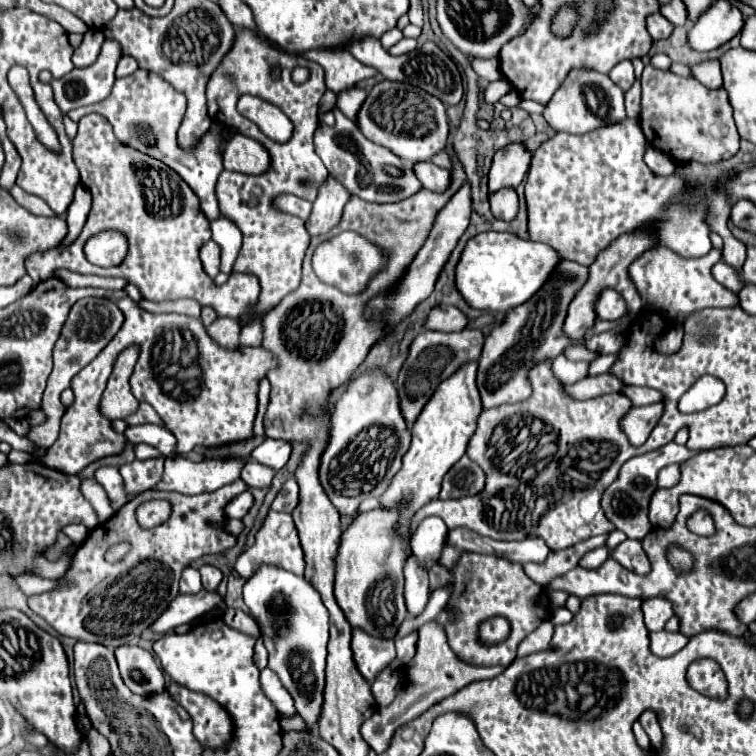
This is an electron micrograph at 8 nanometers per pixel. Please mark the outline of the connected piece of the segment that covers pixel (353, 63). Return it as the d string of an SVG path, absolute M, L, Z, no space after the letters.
M313 49L305 53L291 53L291 55L301 55L309 61L321 63L325 69L327 89L331 89L333 93L341 93L363 79L377 75L377 69L363 65L345 49Z

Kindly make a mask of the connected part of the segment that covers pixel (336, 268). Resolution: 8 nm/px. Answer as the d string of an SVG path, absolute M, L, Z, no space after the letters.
M345 231L341 235L321 243L313 253L313 271L317 273L317 277L349 295L363 291L367 281L377 271L381 271L383 265L385 265L385 257L383 257L381 249L351 231Z

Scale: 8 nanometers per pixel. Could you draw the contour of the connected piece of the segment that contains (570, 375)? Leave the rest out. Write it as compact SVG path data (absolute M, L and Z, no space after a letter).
M559 355L557 359L553 359L553 373L561 383L573 385L589 375L589 363L587 361L569 361L565 355Z

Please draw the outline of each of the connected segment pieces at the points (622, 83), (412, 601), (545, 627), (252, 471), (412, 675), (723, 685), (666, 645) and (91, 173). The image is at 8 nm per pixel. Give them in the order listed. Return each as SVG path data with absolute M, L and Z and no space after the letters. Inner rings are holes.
M621 61L621 63L609 73L609 77L611 77L613 83L617 83L623 91L627 91L627 89L633 85L633 81L635 81L631 61Z
M413 555L405 561L405 603L413 617L421 615L429 599L428 571Z
M543 621L543 623L539 625L539 629L533 631L533 633L519 645L517 657L525 657L525 655L537 653L537 651L541 651L541 649L547 649L549 643L551 643L551 637L553 637L553 623L551 623L551 621Z
M249 459L241 471L241 479L247 483L247 487L269 487L273 475L275 475L273 469L259 465L253 459Z
M435 621L425 623L419 629L419 639L417 639L417 653L413 657L413 661L407 665L409 671L409 679L413 681L411 685L403 687L395 701L387 707L377 709L361 727L363 739L371 745L371 749L379 755L385 751L385 747L389 747L389 741L393 737L393 733L407 725L409 721L413 721L415 717L419 717L423 711L427 711L429 707L433 707L435 703L439 703L441 699L453 695L455 691L459 691L461 687L473 683L473 681L481 681L481 679L493 679L495 675L499 675L503 671L503 667L475 667L475 665L467 665L463 661L459 661L455 657L455 653L451 651L443 627L437 625Z
M697 659L687 669L689 685L699 693L715 699L727 695L727 681L721 667L713 659Z
M659 631L659 633L651 633L651 651L659 657L671 657L677 651L681 651L685 647L689 639L685 635L671 633L671 631Z
M97 113L79 121L73 139L73 161L81 173L81 183L93 195L93 207L83 231L71 245L57 245L51 251L29 255L25 267L35 283L49 279L57 269L69 269L103 277L123 277L137 285L141 295L151 301L191 297L201 305L211 305L219 317L241 317L253 309L259 295L255 275L231 273L227 285L221 287L205 275L199 261L199 247L211 239L209 221L193 189L171 167L119 143L109 121ZM101 231L119 231L127 235L129 249L121 265L105 269L85 259L83 247L87 239Z

